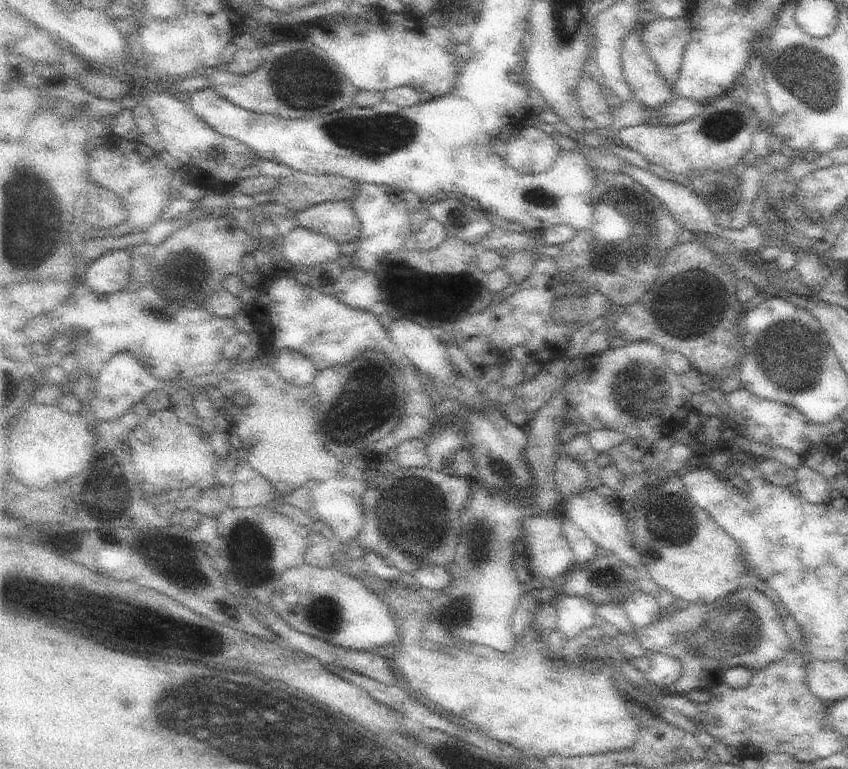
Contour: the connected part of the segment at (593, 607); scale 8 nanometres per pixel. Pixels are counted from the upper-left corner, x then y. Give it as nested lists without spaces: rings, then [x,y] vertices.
[[[565,595],[558,602],[558,626],[555,635],[563,635],[566,641],[574,640],[576,636],[600,622],[598,607],[590,598]]]

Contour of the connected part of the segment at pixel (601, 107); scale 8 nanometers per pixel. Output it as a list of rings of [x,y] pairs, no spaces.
[[[583,72],[577,84],[577,92],[579,105],[586,119],[596,122],[597,128],[614,124],[612,109],[606,101],[607,95],[604,94],[604,85],[601,81],[596,81]]]

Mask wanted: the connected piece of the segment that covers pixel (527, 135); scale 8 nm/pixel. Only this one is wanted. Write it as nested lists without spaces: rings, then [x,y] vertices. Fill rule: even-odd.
[[[537,127],[520,128],[518,134],[510,136],[504,148],[506,162],[526,174],[550,170],[560,152],[553,135]]]

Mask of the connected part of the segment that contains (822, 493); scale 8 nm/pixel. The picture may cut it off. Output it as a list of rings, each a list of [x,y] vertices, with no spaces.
[[[801,464],[797,469],[796,484],[793,490],[801,495],[802,500],[812,504],[824,504],[831,498],[832,486],[822,474],[813,468]]]

